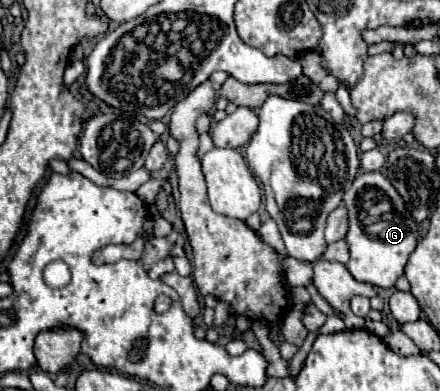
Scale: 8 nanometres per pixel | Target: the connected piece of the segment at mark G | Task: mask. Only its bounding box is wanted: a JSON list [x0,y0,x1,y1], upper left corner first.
[344,172,420,288]

